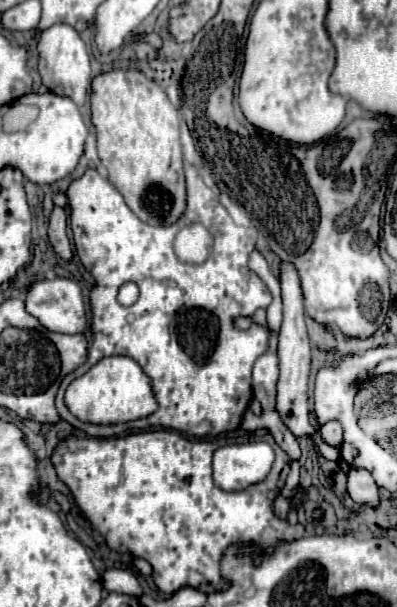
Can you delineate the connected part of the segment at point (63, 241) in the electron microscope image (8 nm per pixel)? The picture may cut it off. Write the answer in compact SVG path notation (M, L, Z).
M54 207L52 215L50 215L48 237L50 237L50 245L54 247L54 251L64 261L70 261L72 249L70 249L70 241L68 241L68 235L66 235L66 213L64 213L62 207Z

